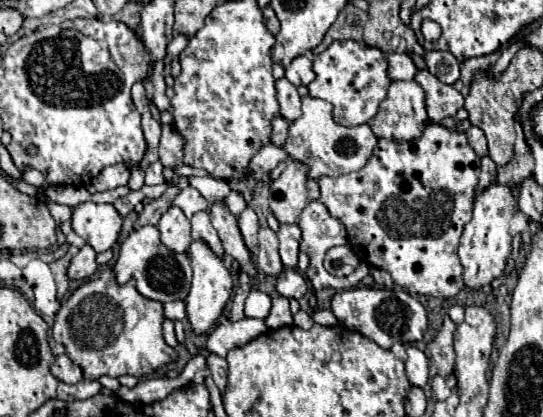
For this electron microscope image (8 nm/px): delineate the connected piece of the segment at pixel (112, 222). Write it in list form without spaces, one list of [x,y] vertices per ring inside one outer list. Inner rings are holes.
[[[78,203],[72,209],[72,231],[86,239],[96,253],[108,251],[118,241],[122,219],[108,203]]]

